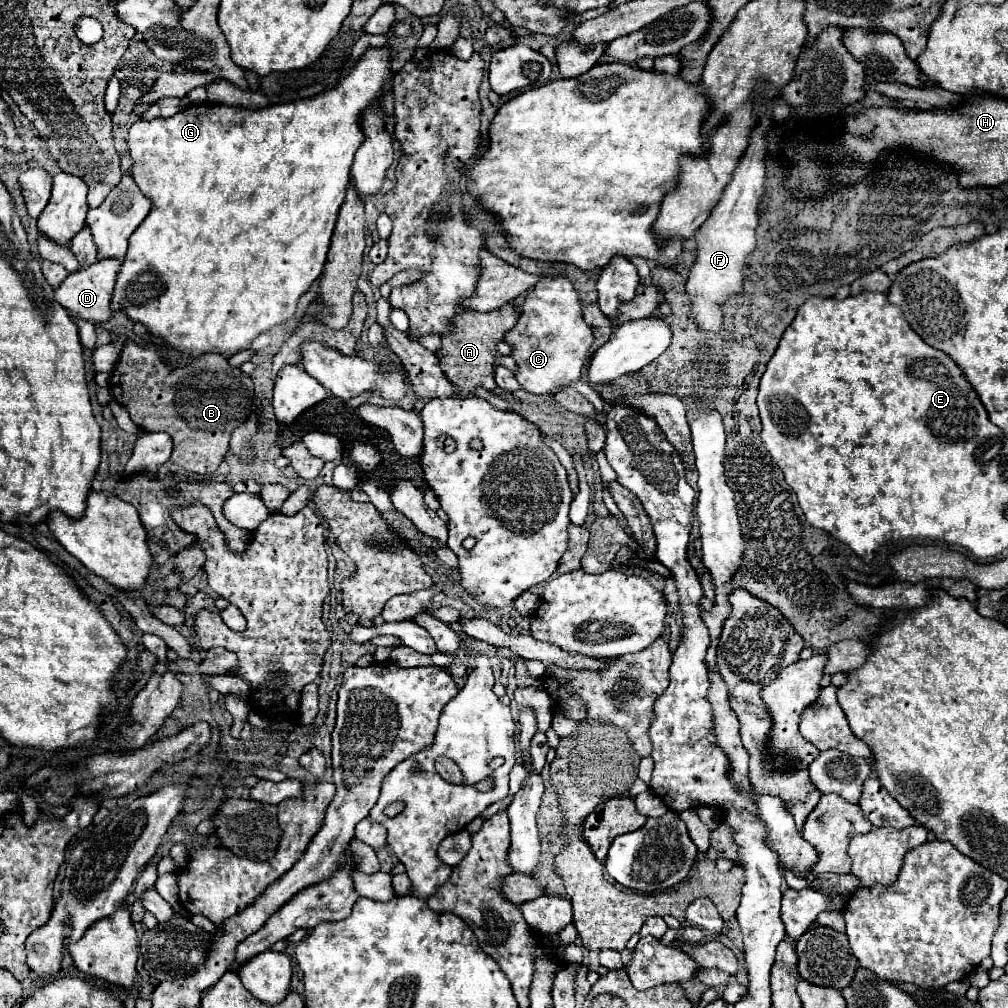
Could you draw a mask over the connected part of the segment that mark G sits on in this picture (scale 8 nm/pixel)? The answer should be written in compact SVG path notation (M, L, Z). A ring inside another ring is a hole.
M370 47L360 55L360 59L354 63L354 67L348 71L346 77L342 77L334 87L330 87L326 93L320 93L310 99L298 99L292 103L278 103L264 109L242 109L242 107L230 107L230 105L190 105L188 109L180 111L178 115L170 119L152 119L152 121L136 121L130 127L128 145L134 159L132 177L140 191L152 201L150 213L140 223L140 227L134 231L130 239L128 253L124 257L122 269L118 273L116 289L112 295L114 303L120 303L122 311L134 319L146 325L146 329L152 335L162 337L170 347L174 347L178 353L190 353L190 355L202 355L202 353L222 353L222 355L234 355L242 349L246 349L252 339L270 327L278 323L286 323L294 317L298 299L310 289L310 285L322 275L326 253L330 247L330 237L334 231L334 223L338 217L338 209L344 203L346 187L350 183L350 169L354 161L354 153L364 141L362 133L362 113L364 109L380 103L384 95L388 93L388 83L392 83L392 47Z

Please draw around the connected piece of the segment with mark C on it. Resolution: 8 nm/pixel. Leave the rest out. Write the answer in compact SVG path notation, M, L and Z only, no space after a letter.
M542 277L532 291L528 291L522 315L514 329L504 337L514 347L514 361L518 363L516 379L528 393L554 393L568 383L578 381L588 349L594 341L592 329L582 319L582 303L572 283L564 277Z

